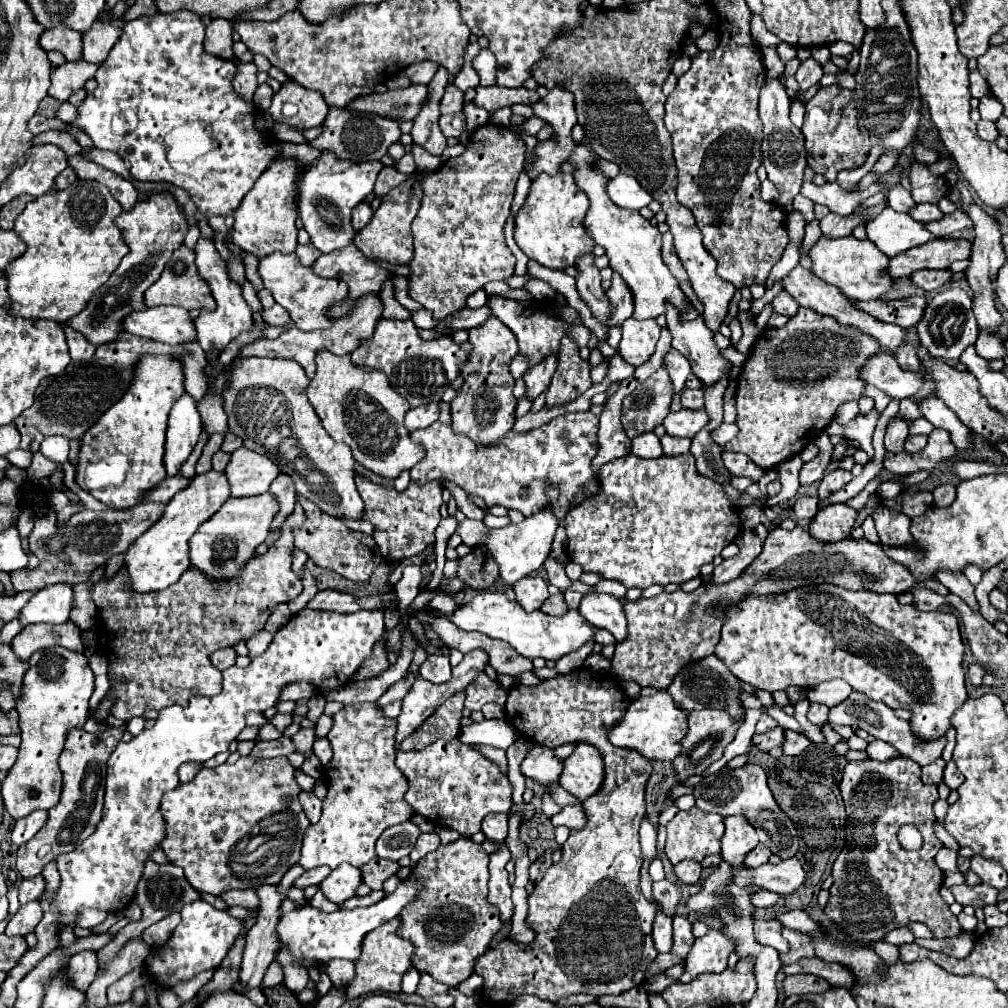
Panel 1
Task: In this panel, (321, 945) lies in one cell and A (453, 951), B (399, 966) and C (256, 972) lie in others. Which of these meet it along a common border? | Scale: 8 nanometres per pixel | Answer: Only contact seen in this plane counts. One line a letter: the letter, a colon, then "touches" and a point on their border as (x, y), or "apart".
A: touches (414, 896)
B: touches (370, 931)
C: touches (276, 930)

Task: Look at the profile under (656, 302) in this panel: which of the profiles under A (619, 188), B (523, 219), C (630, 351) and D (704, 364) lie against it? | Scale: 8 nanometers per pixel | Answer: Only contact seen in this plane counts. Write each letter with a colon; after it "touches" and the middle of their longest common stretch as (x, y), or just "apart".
A: touches (615, 204)
B: touches (588, 208)
C: touches (642, 319)
D: touches (679, 314)

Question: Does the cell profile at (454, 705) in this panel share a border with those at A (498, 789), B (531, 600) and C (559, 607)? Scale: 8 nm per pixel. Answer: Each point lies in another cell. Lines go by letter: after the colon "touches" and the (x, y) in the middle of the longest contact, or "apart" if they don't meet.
A: touches (427, 745)
B: apart
C: apart

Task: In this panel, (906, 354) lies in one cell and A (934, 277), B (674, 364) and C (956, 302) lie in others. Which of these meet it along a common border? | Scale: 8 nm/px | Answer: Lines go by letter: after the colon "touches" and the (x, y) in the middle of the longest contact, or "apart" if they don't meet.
A: apart
B: apart
C: touches (918, 334)

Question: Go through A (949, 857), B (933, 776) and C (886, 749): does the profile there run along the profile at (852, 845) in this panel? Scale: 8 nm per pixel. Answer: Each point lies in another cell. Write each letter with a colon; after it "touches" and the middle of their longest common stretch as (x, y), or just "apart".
A: touches (936, 862)
B: touches (923, 781)
C: touches (882, 760)

